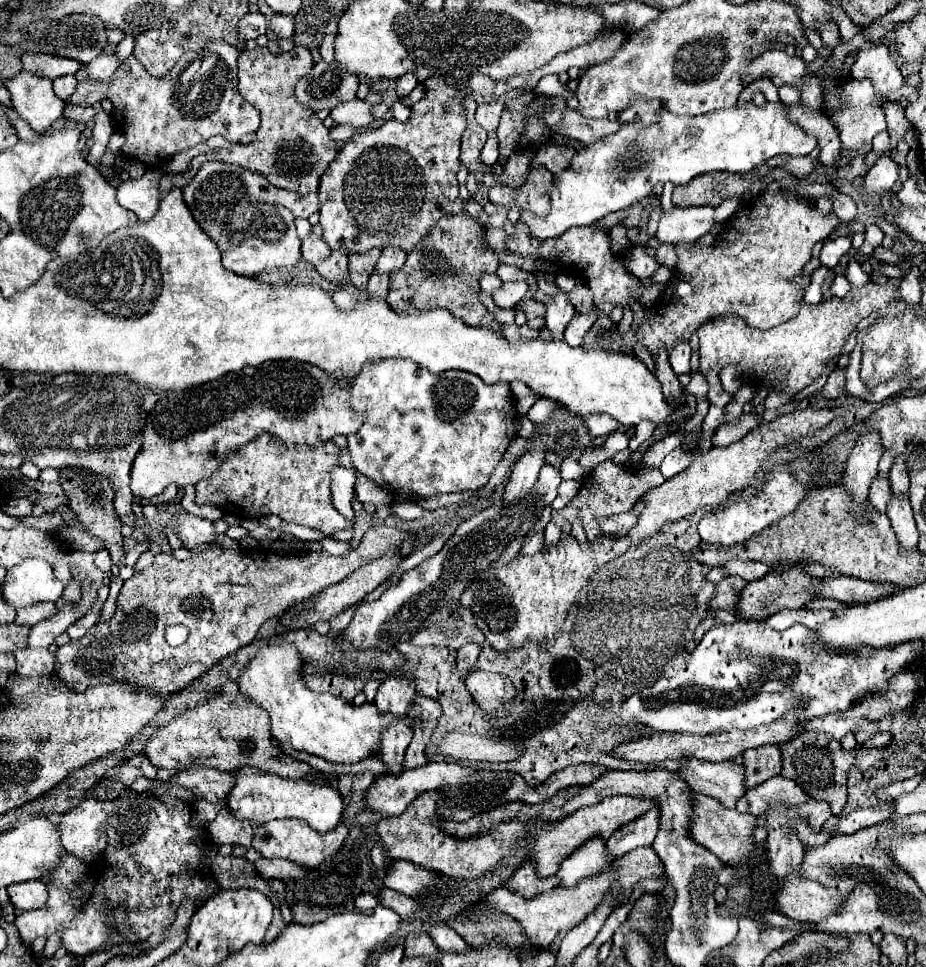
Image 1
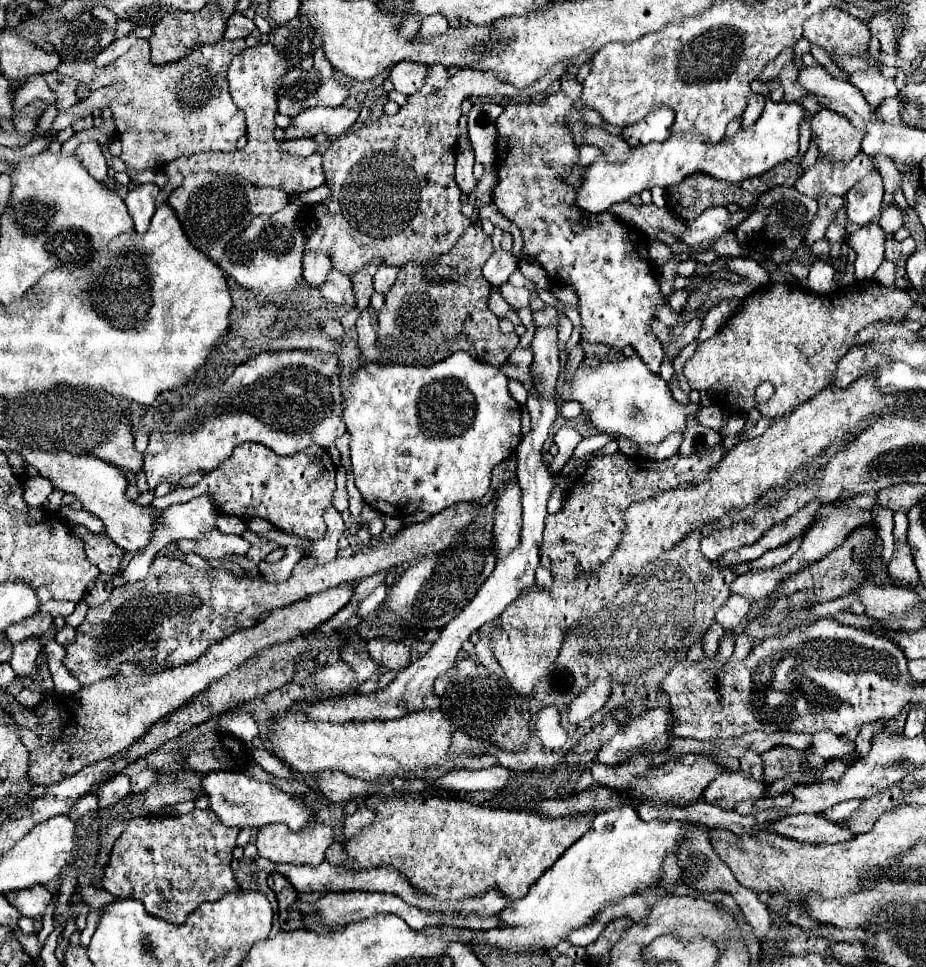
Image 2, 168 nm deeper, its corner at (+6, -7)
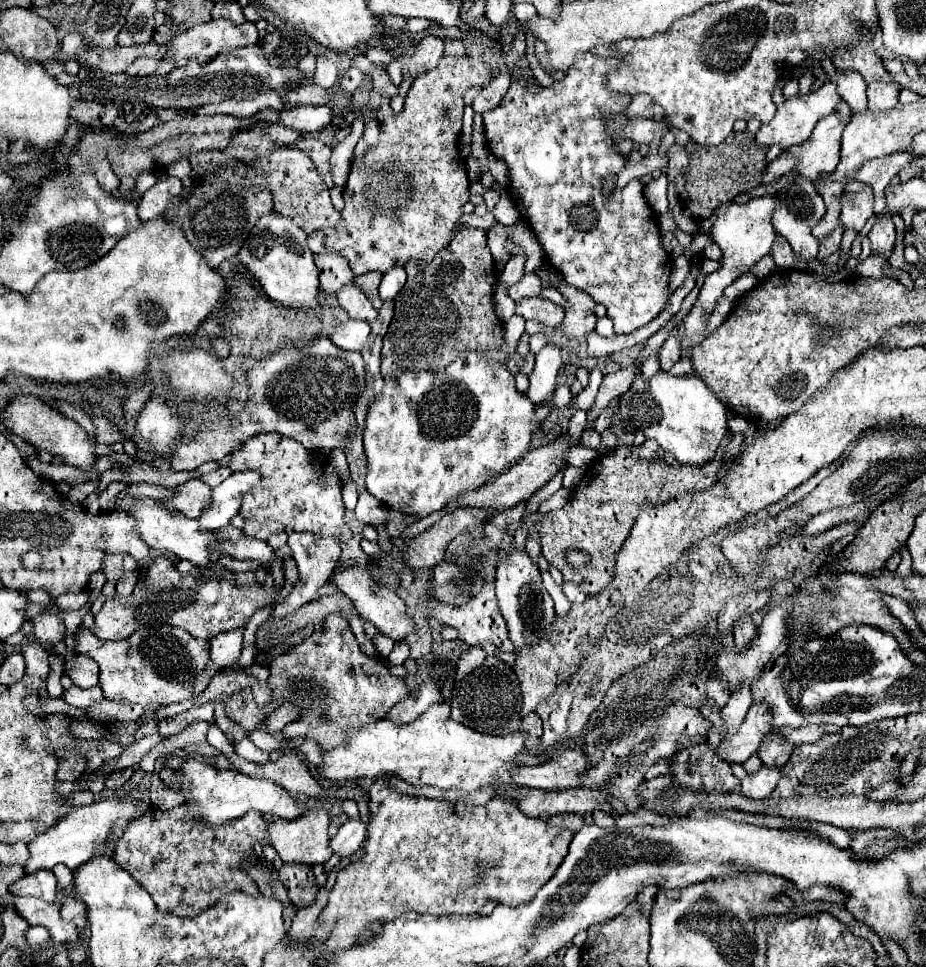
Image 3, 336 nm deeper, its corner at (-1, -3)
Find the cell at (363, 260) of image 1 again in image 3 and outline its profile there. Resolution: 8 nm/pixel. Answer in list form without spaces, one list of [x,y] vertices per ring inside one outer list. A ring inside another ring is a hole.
[[[369,272],[369,274],[361,274],[361,276],[355,276],[353,284],[357,284],[357,288],[361,288],[365,292],[365,296],[371,300],[373,308],[381,308],[381,298],[379,298],[379,292],[377,292],[377,286],[381,282],[381,272]]]

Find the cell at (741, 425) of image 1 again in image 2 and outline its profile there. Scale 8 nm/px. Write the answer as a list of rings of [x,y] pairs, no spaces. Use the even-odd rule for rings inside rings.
[[[716,444],[702,456],[676,454],[664,462],[640,456],[626,458],[622,452],[590,460],[584,476],[580,476],[580,480],[568,490],[562,510],[558,514],[546,516],[540,556],[548,556],[550,560],[564,560],[564,556],[572,554],[580,570],[594,572],[594,568],[600,568],[618,546],[624,530],[622,512],[632,502],[644,502],[660,490],[670,490],[700,480],[722,460],[722,456],[722,444]]]

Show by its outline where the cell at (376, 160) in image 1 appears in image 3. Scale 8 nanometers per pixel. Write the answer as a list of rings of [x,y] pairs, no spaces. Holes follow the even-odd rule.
[[[443,56],[433,70],[425,70],[417,76],[407,92],[405,108],[381,122],[379,144],[369,148],[363,156],[353,158],[349,180],[343,190],[345,208],[341,220],[337,226],[325,228],[323,238],[321,232],[307,236],[311,252],[339,252],[349,260],[355,274],[367,274],[371,270],[387,272],[393,266],[405,266],[409,260],[433,260],[435,254],[451,242],[453,230],[463,214],[461,206],[469,200],[469,178],[457,146],[465,108],[463,96],[471,86],[487,84],[489,78],[489,66],[481,58],[469,56]]]

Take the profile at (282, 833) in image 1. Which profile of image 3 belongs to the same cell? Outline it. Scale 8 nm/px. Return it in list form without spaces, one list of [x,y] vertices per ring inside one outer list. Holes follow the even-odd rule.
[[[311,808],[305,814],[301,814],[297,820],[273,820],[269,824],[269,834],[271,834],[271,846],[279,852],[281,860],[287,864],[323,864],[331,858],[333,850],[329,848],[329,814],[321,808]]]

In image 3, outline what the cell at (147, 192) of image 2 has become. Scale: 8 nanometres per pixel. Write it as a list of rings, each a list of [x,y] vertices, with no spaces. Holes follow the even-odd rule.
[[[179,178],[157,180],[157,184],[153,188],[149,188],[139,202],[139,218],[143,222],[147,222],[147,220],[163,216],[167,204],[169,204],[169,198],[173,196],[173,190],[181,190],[181,194],[183,194],[183,184]]]

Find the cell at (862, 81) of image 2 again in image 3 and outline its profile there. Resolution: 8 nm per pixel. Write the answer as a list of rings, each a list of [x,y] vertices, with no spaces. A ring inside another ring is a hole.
[[[873,82],[867,88],[867,96],[869,96],[869,112],[877,114],[877,112],[885,112],[885,110],[895,108],[897,98],[899,98],[899,90],[895,84]]]

